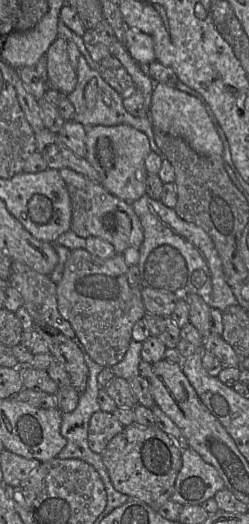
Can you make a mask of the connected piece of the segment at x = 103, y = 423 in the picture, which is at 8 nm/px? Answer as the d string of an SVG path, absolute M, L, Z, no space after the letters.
M97 411L90 419L88 444L90 449L102 454L108 443L123 430L124 426L110 412Z

